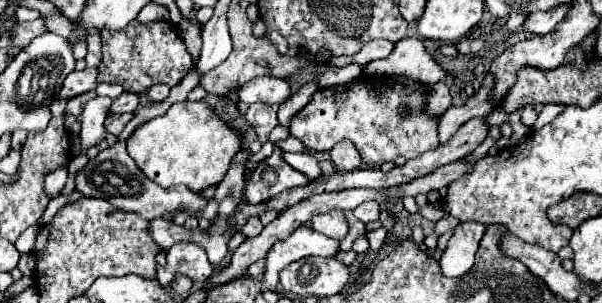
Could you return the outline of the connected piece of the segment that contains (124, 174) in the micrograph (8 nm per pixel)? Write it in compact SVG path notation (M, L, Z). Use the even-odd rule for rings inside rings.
M116 141L114 145L106 147L96 155L96 159L88 161L78 173L76 173L76 187L82 197L102 197L108 199L114 209L136 213L142 219L150 217L162 217L166 211L174 211L180 207L186 207L190 211L198 211L206 205L206 199L202 199L198 193L190 193L184 185L174 187L158 187L148 177L142 177L142 171L134 165L132 157L126 153L126 143Z

